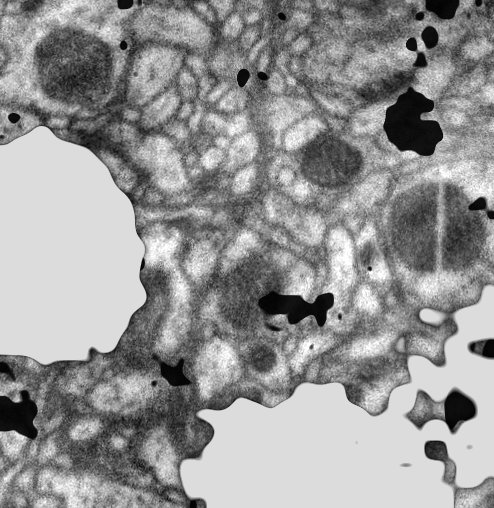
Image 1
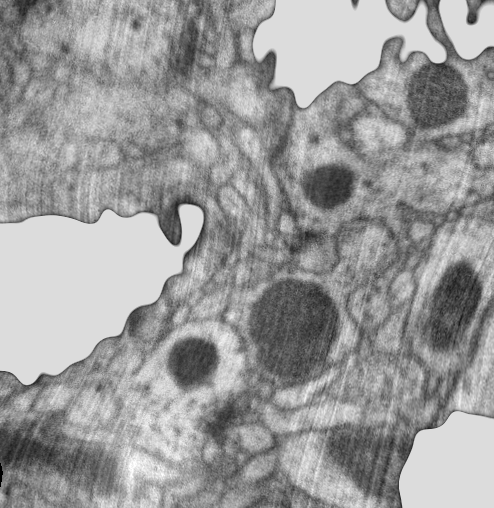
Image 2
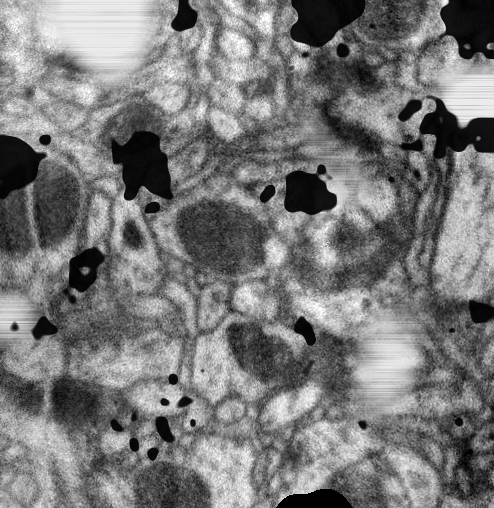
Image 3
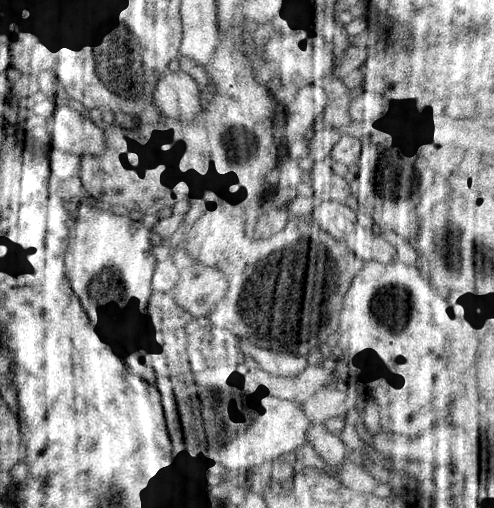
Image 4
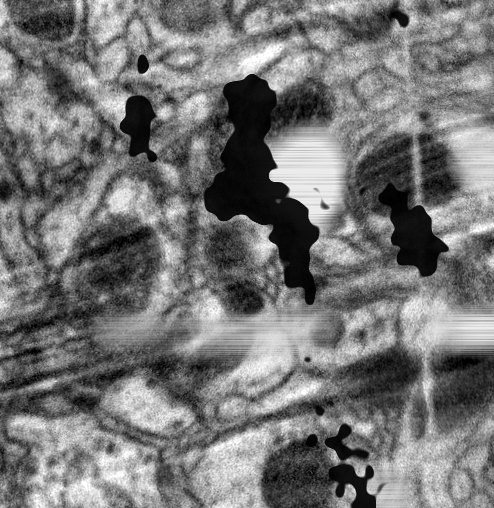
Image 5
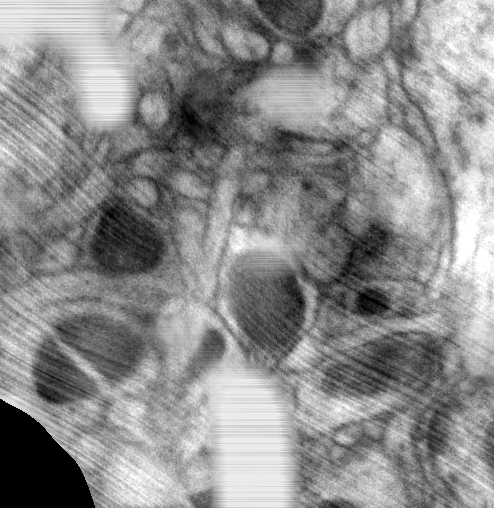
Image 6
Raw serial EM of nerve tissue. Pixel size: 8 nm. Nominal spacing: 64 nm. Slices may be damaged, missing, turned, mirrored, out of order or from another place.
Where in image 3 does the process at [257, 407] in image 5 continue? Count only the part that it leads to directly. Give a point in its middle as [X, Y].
[155, 400]

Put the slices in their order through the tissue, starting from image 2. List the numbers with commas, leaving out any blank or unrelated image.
2, 4, 6, 3, 1, 5

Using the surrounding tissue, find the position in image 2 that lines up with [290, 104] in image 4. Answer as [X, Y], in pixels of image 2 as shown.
[269, 151]

